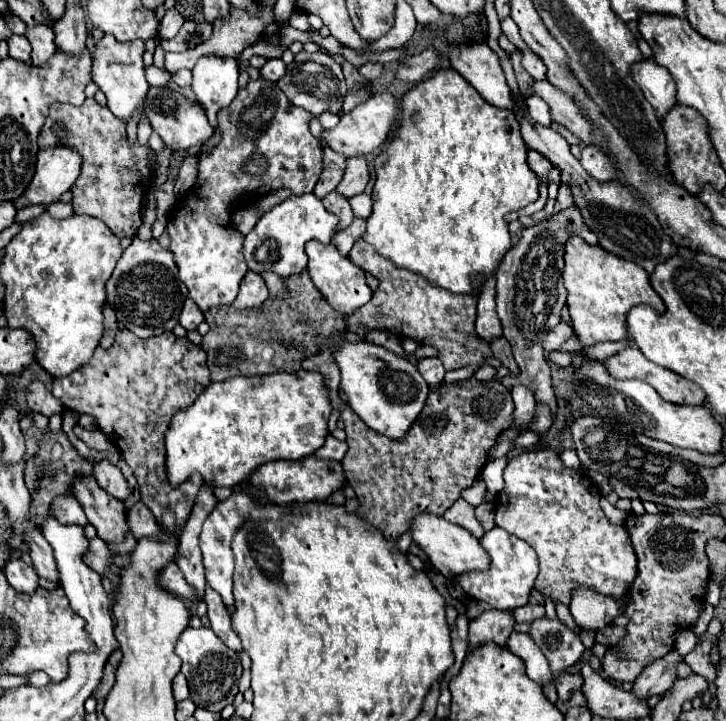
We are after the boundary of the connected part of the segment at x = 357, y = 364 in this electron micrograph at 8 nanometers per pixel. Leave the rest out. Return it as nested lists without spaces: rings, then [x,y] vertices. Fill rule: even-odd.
[[[335,336],[333,344],[335,362],[341,368],[341,388],[349,396],[353,412],[371,430],[391,440],[401,440],[403,436],[407,436],[411,424],[423,410],[429,394],[429,386],[421,378],[417,368],[405,358],[399,358],[393,352],[385,350],[383,346],[375,346],[369,342],[347,344],[343,336]]]

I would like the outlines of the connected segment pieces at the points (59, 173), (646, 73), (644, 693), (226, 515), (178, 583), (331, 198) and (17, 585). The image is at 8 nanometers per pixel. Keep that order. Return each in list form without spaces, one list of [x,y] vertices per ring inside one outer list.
[[[53,146],[39,150],[33,180],[27,190],[13,202],[15,208],[25,208],[33,204],[47,206],[57,202],[63,192],[67,192],[81,172],[81,156],[75,150]]]
[[[643,60],[631,66],[631,76],[641,88],[643,96],[647,96],[647,102],[655,108],[659,122],[663,122],[667,110],[671,110],[671,106],[675,104],[677,92],[669,70],[655,64],[653,60]]]
[[[671,650],[667,656],[655,660],[651,666],[647,666],[647,670],[643,670],[643,674],[639,674],[639,678],[633,682],[631,692],[643,700],[655,694],[667,692],[677,678],[675,676],[677,662],[681,662],[681,656],[677,650]]]
[[[237,490],[225,502],[219,502],[215,506],[215,510],[203,522],[203,530],[201,530],[201,550],[203,550],[203,562],[205,562],[205,578],[213,586],[213,590],[217,590],[221,594],[225,604],[233,604],[233,578],[231,578],[233,576],[233,552],[231,552],[231,540],[233,540],[233,534],[239,530],[239,526],[241,526],[241,522],[247,514],[253,516],[253,518],[281,518],[285,514],[285,508],[275,506],[275,504],[259,506],[247,494]]]
[[[169,564],[169,566],[161,572],[159,580],[161,580],[161,584],[163,584],[171,594],[177,594],[179,598],[187,598],[187,600],[193,600],[193,602],[197,600],[197,598],[195,598],[195,590],[191,590],[191,586],[189,586],[187,580],[183,578],[183,574],[181,574],[181,570],[179,570],[177,564]]]
[[[331,192],[331,194],[327,194],[323,200],[323,206],[331,212],[331,214],[335,214],[337,218],[339,218],[339,230],[343,230],[343,228],[347,228],[351,222],[353,222],[353,212],[351,212],[351,206],[349,206],[349,200],[347,198],[343,198],[341,194],[337,194],[337,192]]]
[[[17,558],[17,560],[7,560],[5,566],[3,566],[3,574],[5,574],[7,582],[9,582],[15,590],[19,590],[19,592],[31,594],[31,592],[35,592],[35,588],[39,586],[39,582],[37,582],[37,572],[35,572],[31,566],[27,566],[21,558]]]

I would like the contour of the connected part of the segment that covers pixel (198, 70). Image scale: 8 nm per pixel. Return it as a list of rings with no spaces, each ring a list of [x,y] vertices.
[[[207,54],[199,58],[191,72],[195,96],[207,108],[207,118],[215,131],[217,112],[229,106],[237,96],[239,64],[235,58],[219,58],[215,54]]]

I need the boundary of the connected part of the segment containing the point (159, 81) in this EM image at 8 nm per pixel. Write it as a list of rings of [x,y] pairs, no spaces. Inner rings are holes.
[[[149,66],[145,70],[145,76],[147,76],[147,82],[151,86],[165,86],[171,80],[171,74],[165,72],[165,70],[161,70],[161,68],[157,68],[157,66]]]

